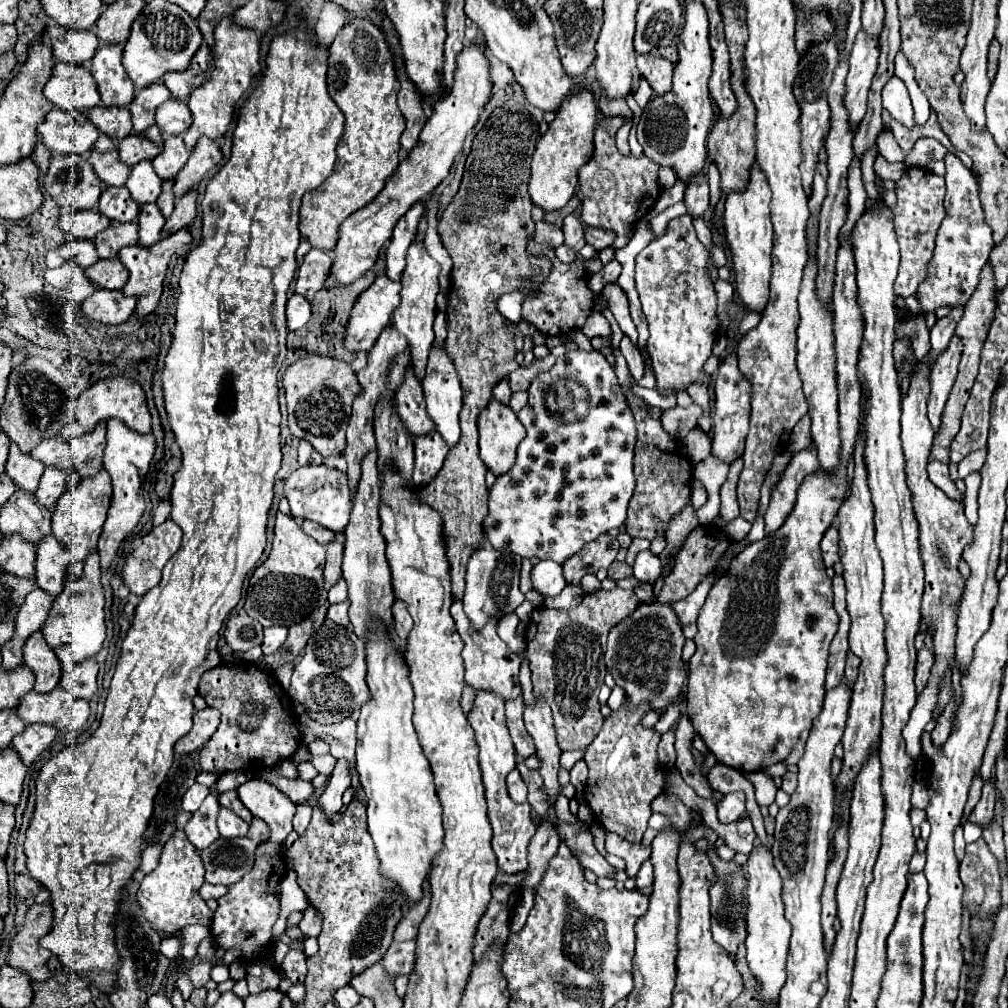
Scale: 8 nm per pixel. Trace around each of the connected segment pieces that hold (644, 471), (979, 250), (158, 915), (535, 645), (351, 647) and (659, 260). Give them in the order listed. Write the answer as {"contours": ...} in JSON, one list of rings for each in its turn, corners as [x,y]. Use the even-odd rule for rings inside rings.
{"contours":[[[[615,351],[615,375],[619,379],[619,387],[625,393],[627,405],[633,411],[635,423],[637,423],[637,445],[635,445],[635,479],[637,479],[637,487],[635,493],[629,501],[629,511],[627,511],[627,533],[631,537],[643,537],[653,541],[661,531],[667,531],[667,525],[671,521],[671,517],[679,515],[683,511],[683,505],[687,505],[689,495],[691,495],[691,479],[693,479],[693,465],[683,449],[683,443],[675,437],[671,437],[663,425],[661,419],[655,419],[649,413],[647,403],[633,393],[633,377],[627,369],[627,361],[621,355],[621,351]],[[659,523],[663,523],[663,527],[659,527]]],[[[947,153],[945,167],[947,167],[945,173],[947,217],[939,227],[933,257],[927,267],[927,277],[925,281],[921,281],[915,293],[915,297],[921,303],[923,315],[933,313],[937,307],[945,307],[945,305],[957,305],[957,303],[965,305],[979,283],[981,269],[987,263],[991,249],[995,247],[991,237],[991,227],[983,219],[983,207],[979,203],[979,187],[971,169],[967,169],[961,163],[961,159],[955,157],[953,153]]],[[[175,831],[175,835],[165,843],[161,861],[155,867],[155,871],[145,875],[143,881],[139,883],[137,901],[143,909],[143,917],[165,935],[177,935],[183,927],[191,923],[209,927],[213,913],[199,897],[199,887],[205,883],[203,875],[205,875],[205,869],[197,849],[189,843],[183,831]]],[[[599,589],[585,595],[575,609],[549,609],[547,613],[533,613],[531,617],[535,635],[525,635],[525,641],[533,671],[533,693],[549,701],[555,719],[557,745],[563,751],[587,749],[603,725],[597,695],[607,673],[603,661],[607,633],[637,609],[637,601],[633,591]]],[[[325,621],[317,629],[305,647],[301,661],[295,665],[291,677],[291,697],[301,703],[307,715],[319,723],[339,723],[353,711],[361,709],[369,701],[369,689],[365,683],[365,643],[353,631]]],[[[689,215],[669,221],[665,233],[653,239],[635,259],[635,281],[649,323],[649,355],[661,395],[687,389],[693,381],[709,383],[703,373],[717,333],[717,297],[709,277],[709,253],[699,243]]]]}

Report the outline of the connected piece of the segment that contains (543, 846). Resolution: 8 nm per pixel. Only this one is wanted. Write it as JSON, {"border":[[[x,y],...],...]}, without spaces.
{"border":[[[543,821],[529,845],[529,875],[523,887],[535,889],[539,885],[549,859],[557,853],[557,847],[559,847],[559,835],[555,825],[551,821]]]}

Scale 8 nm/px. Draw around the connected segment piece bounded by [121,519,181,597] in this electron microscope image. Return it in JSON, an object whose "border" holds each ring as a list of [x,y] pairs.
{"border":[[[167,519],[143,537],[139,549],[131,551],[121,567],[121,579],[135,595],[145,595],[161,581],[161,569],[177,553],[181,529]]]}

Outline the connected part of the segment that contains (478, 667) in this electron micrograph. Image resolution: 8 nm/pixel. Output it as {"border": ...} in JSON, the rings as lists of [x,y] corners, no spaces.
{"border":[[[455,601],[451,605],[451,617],[457,623],[457,631],[461,635],[461,639],[465,641],[465,649],[463,649],[463,661],[465,661],[465,681],[475,687],[475,689],[483,689],[483,691],[491,691],[497,697],[501,697],[503,701],[511,701],[517,699],[521,695],[521,685],[519,685],[519,663],[521,657],[517,653],[509,653],[509,647],[499,639],[497,635],[497,623],[489,621],[487,627],[483,631],[473,631],[469,625],[469,619],[463,613],[463,603]]]}

